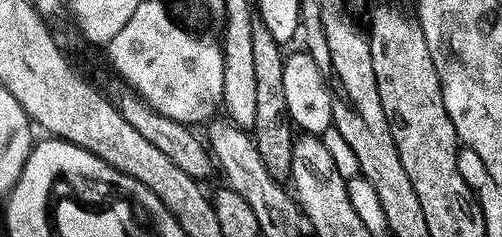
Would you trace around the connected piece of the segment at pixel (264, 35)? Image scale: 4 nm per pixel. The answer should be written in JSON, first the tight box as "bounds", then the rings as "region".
{"bounds":[253,25,297,181],"region":[[[262,25],[253,29],[253,65],[257,80],[257,117],[253,138],[257,153],[261,153],[261,161],[265,161],[269,173],[273,173],[275,179],[283,181],[291,174],[297,135],[285,105],[285,51],[277,41],[273,41],[273,33],[269,33],[269,29]]]}

